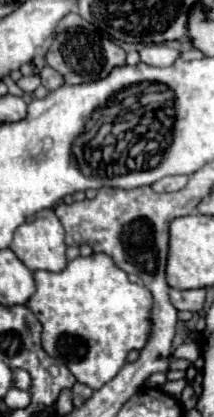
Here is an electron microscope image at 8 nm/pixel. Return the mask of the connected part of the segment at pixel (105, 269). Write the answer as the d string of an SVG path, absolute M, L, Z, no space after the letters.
M107 254L75 258L63 272L33 274L37 290L27 306L43 324L43 350L65 364L77 382L99 390L125 366L131 350L141 350L151 334L153 296L145 286L129 282Z

